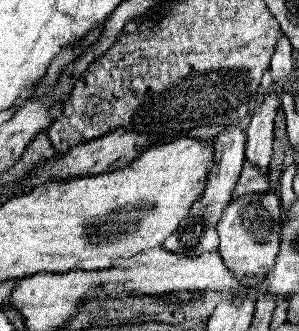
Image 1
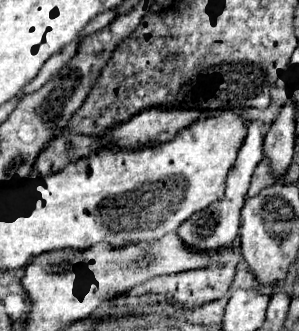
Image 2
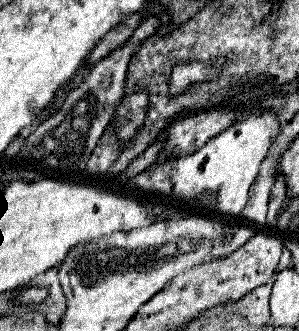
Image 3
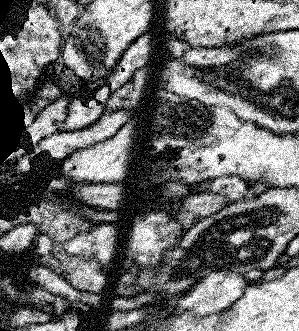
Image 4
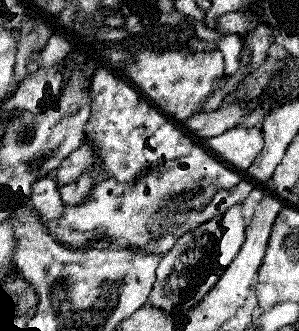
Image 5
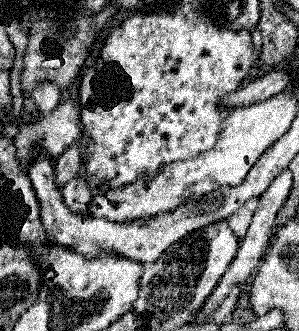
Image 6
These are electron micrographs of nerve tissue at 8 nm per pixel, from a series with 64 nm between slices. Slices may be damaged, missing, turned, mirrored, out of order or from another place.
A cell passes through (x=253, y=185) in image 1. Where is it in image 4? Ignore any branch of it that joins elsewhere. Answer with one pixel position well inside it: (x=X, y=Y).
(x=116, y=100)

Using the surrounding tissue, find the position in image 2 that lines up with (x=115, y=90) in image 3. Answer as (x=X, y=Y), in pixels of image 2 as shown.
(x=100, y=66)

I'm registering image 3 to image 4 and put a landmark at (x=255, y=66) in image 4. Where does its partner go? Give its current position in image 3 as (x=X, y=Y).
(x=120, y=297)

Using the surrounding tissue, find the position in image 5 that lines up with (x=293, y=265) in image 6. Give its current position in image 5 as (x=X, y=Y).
(x=297, y=260)

